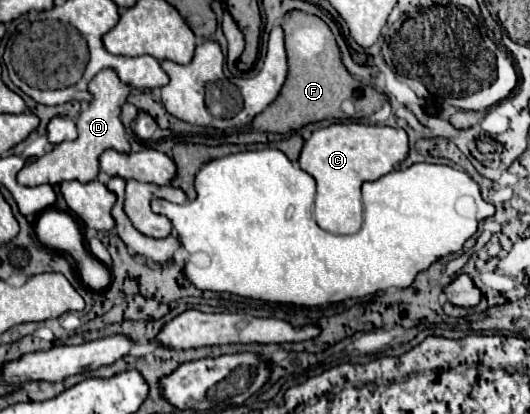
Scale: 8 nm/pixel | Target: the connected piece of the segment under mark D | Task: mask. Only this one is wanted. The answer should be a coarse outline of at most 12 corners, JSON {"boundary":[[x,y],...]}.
{"boundary":[[114,69],[88,85],[74,141],[26,163],[18,183],[96,179],[106,149],[130,153],[122,105],[132,87]]}

